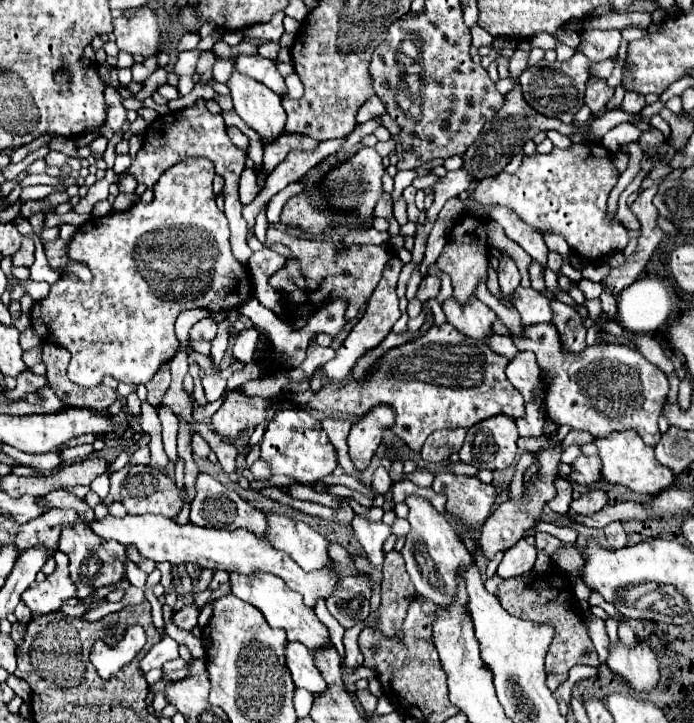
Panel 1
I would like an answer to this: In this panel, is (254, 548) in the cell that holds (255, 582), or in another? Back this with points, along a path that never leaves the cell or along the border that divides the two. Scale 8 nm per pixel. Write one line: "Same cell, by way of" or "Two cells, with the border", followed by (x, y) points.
Two cells, with the border (229, 572), (239, 571), (243, 574), (250, 574), (260, 570), (277, 575), (284, 580), (284, 583), (292, 591), (302, 595), (303, 602), (306, 604)

